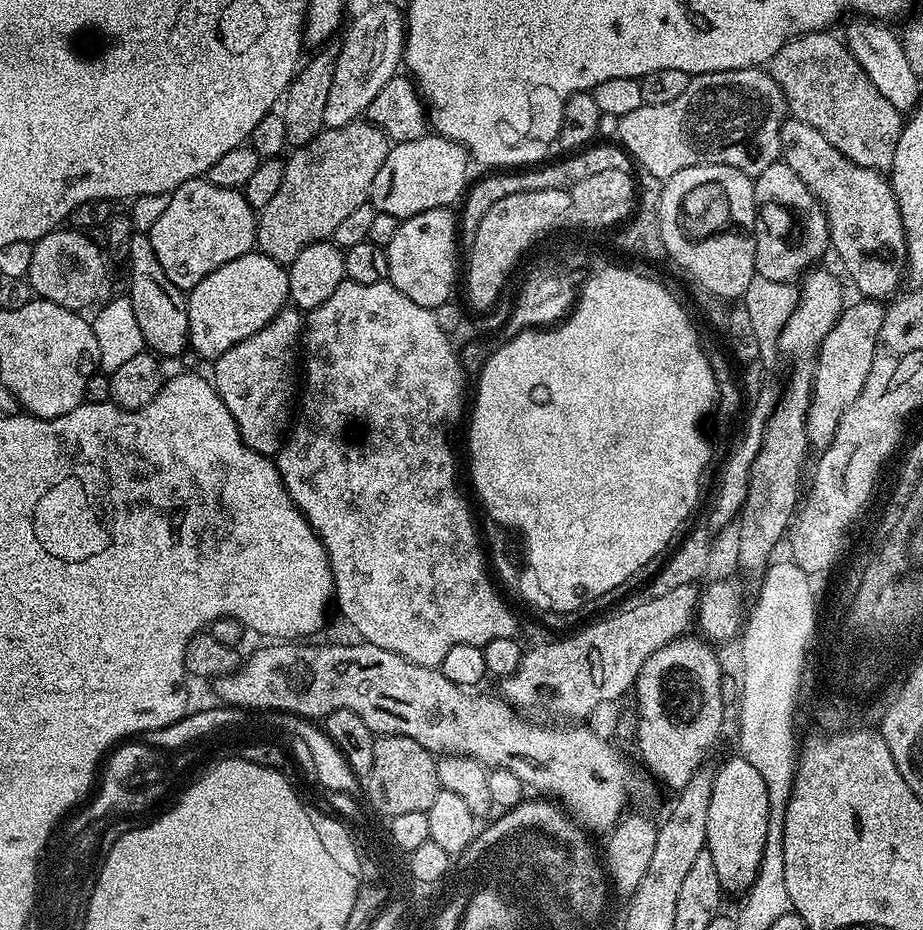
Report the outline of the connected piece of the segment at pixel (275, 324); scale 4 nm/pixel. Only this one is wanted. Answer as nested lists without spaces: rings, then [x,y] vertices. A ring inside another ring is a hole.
[[[286,306],[258,334],[250,334],[238,346],[230,346],[211,365],[210,383],[226,402],[244,445],[269,458],[280,451],[290,428],[288,411],[292,408],[292,391],[298,388],[298,353],[304,322],[305,317],[295,307]]]

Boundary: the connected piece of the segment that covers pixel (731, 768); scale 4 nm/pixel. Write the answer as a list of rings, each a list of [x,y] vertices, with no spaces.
[[[736,754],[714,772],[710,794],[710,814],[706,822],[706,850],[714,858],[714,871],[725,893],[743,894],[756,881],[768,833],[768,795],[762,774]]]

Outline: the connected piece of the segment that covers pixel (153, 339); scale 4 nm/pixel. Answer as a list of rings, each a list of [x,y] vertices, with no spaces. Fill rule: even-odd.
[[[133,235],[126,249],[126,260],[129,260],[126,295],[134,306],[138,330],[142,330],[145,345],[160,358],[182,355],[184,348],[186,352],[189,347],[188,298],[185,289],[174,286],[174,282],[166,278],[166,270],[162,270],[158,254],[154,254],[151,235]]]

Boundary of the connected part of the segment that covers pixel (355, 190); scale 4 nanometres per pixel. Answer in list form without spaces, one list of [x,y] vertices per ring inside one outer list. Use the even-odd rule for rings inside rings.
[[[361,118],[341,128],[325,128],[309,144],[295,149],[291,153],[293,156],[287,157],[278,193],[268,206],[260,210],[257,217],[257,249],[286,266],[292,263],[305,246],[329,239],[335,227],[351,211],[367,203],[370,186],[373,185],[374,177],[382,167],[382,162],[386,162],[389,147],[388,135],[376,125],[369,124],[367,119]]]

